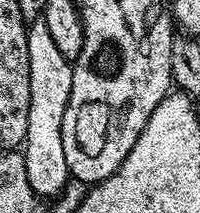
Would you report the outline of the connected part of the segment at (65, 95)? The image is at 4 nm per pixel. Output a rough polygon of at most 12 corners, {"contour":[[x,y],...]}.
{"contour":[[36,18],[26,29],[31,105],[23,143],[38,197],[71,179],[62,124],[73,68]]}

